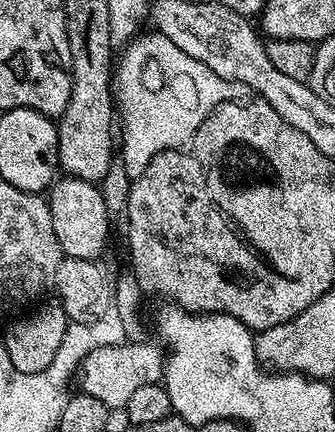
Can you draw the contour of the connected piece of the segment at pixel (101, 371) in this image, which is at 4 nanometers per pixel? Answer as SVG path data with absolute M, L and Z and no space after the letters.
M147 340L123 342L119 345L100 345L83 360L78 370L79 388L102 400L109 409L122 409L138 387L164 380L166 353L159 344L147 345Z

